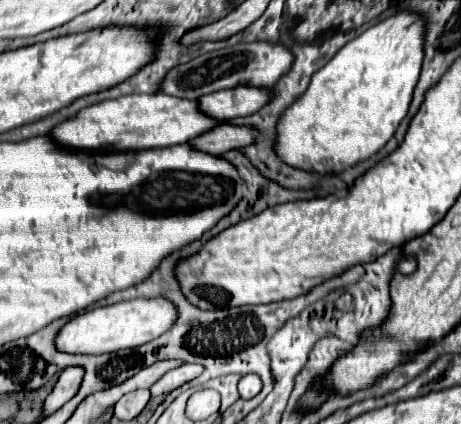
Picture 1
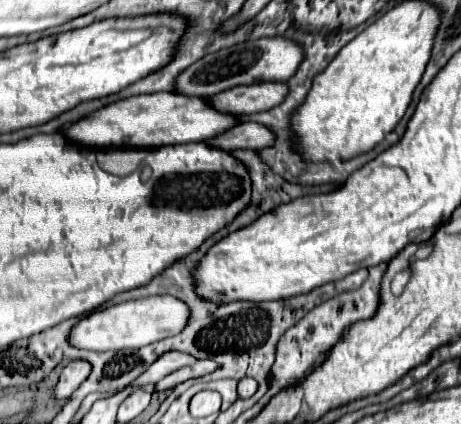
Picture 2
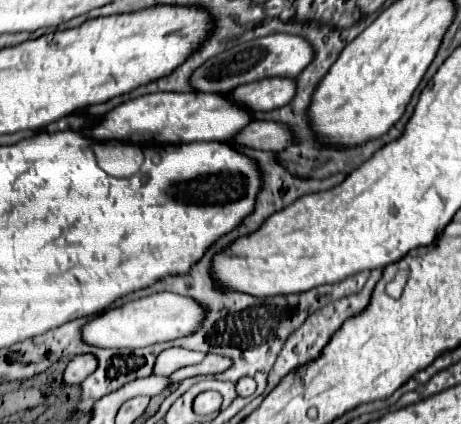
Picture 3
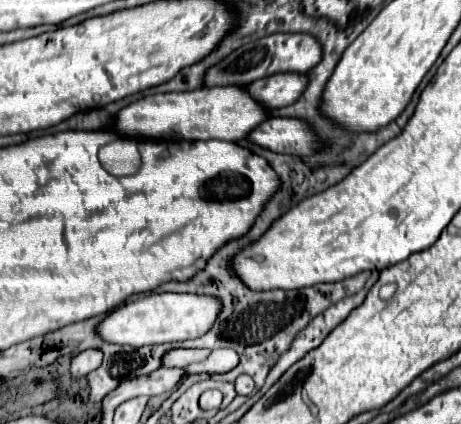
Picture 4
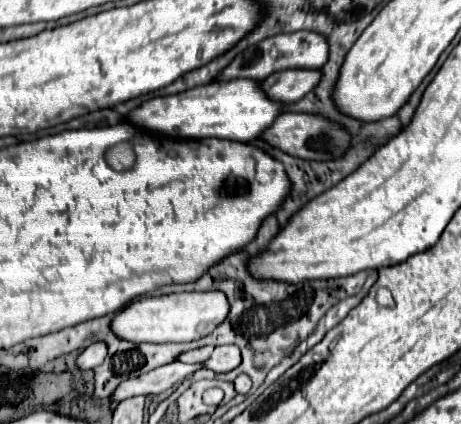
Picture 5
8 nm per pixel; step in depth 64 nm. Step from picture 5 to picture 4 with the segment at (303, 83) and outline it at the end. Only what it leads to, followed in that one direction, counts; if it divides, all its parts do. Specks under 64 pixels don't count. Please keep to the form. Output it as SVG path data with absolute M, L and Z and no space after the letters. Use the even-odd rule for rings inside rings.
M280 72L248 84L248 92L268 110L294 104L302 96L304 88L308 88L308 74L298 72Z

